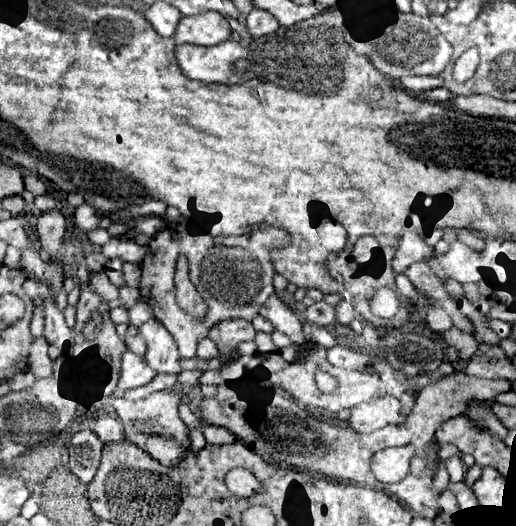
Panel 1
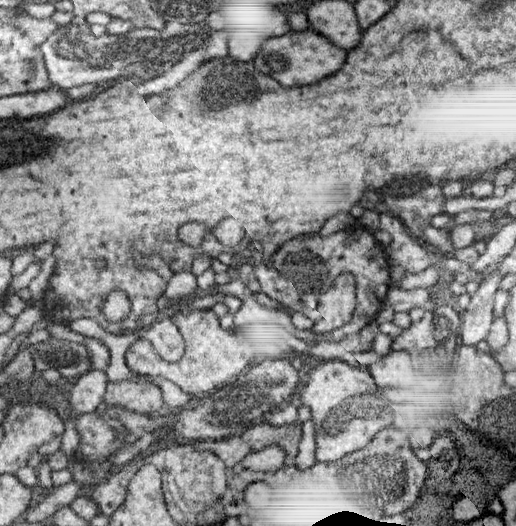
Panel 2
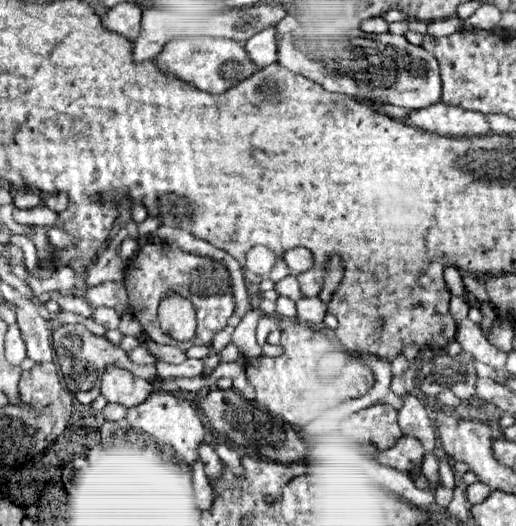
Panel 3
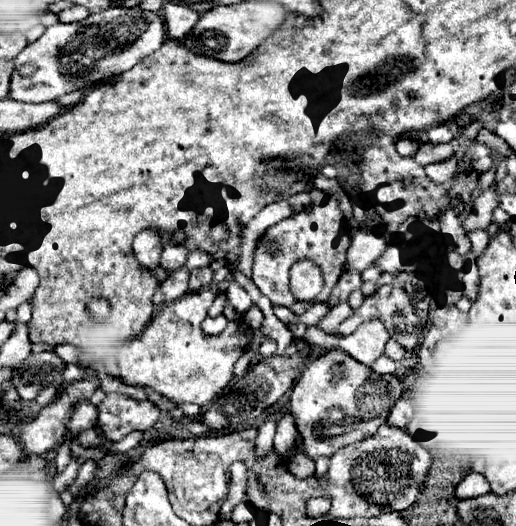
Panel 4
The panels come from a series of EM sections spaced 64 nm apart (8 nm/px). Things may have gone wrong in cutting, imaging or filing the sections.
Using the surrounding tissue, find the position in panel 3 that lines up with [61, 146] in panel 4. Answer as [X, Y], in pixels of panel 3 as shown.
[403, 154]

